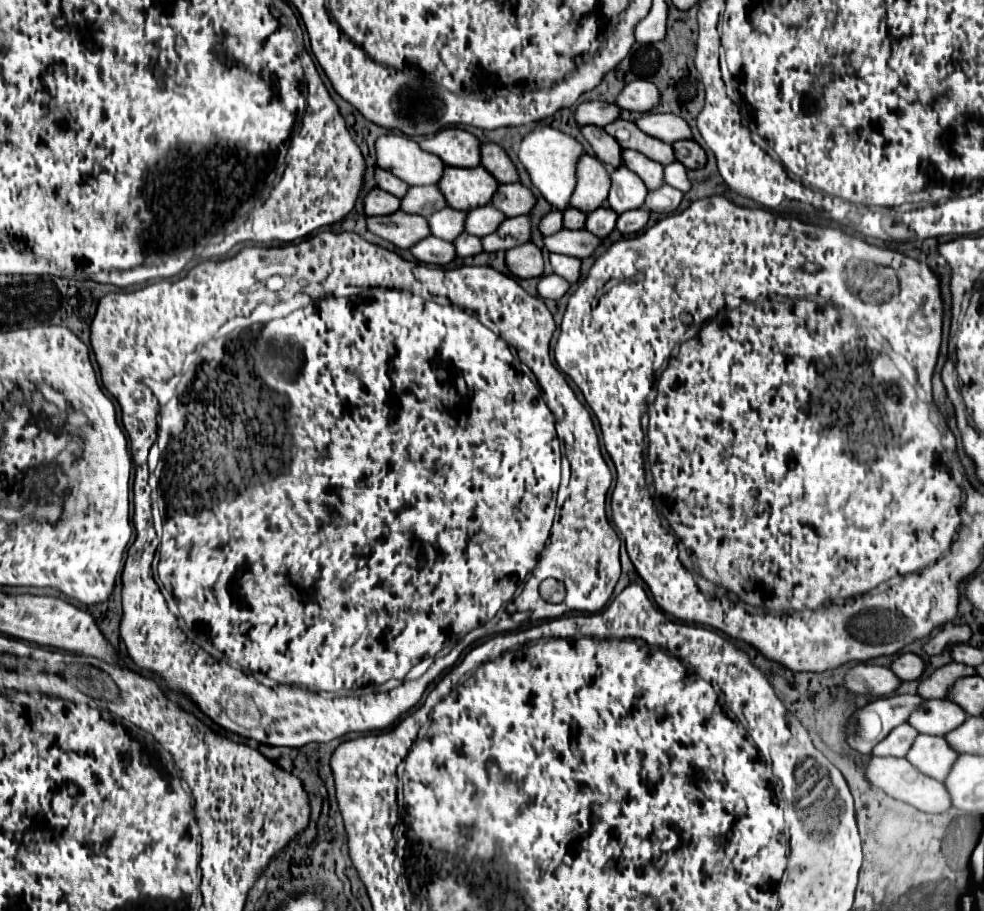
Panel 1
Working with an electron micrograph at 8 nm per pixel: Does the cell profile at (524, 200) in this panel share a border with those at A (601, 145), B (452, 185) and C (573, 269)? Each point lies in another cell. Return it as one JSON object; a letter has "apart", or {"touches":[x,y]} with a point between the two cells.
{"A":"apart","B":{"touches":[494,193]},"C":"apart"}

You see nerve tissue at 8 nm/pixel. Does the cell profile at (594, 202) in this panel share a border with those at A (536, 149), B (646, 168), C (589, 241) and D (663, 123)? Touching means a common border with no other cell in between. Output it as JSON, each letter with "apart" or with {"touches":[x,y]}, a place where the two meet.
{"A":{"touches":[576,179]},"B":"apart","C":"apart","D":"apart"}

